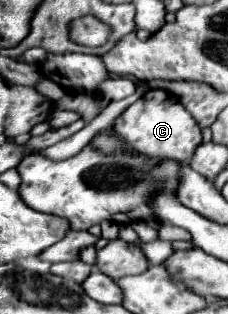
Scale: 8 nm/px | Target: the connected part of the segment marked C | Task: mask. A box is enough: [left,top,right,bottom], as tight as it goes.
[114,89,202,161]

